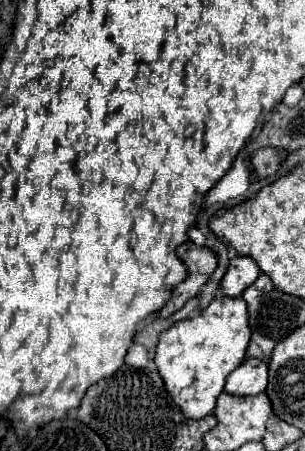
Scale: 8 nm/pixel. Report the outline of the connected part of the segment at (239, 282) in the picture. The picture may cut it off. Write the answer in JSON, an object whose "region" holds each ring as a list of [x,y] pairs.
{"region":[[[234,256],[230,260],[228,272],[222,278],[222,292],[224,296],[240,296],[260,274],[260,268],[254,264],[252,258]]]}

